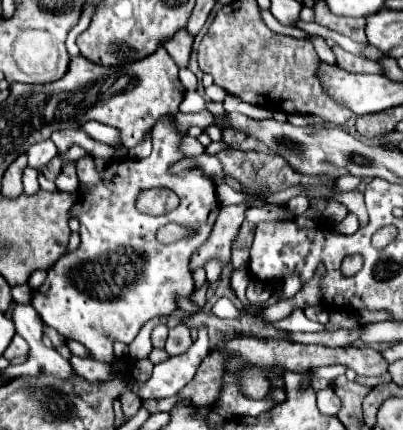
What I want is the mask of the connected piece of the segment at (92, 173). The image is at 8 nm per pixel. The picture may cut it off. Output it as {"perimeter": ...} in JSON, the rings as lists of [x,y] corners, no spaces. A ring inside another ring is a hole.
{"perimeter":[[[167,115],[161,117],[151,131],[151,143],[153,143],[153,153],[147,159],[113,159],[109,161],[103,169],[95,167],[93,157],[81,157],[77,159],[77,177],[79,177],[79,199],[77,199],[77,211],[75,217],[81,223],[81,245],[73,253],[65,253],[51,269],[47,275],[47,283],[39,287],[33,293],[33,307],[43,319],[45,325],[57,329],[65,339],[75,339],[81,345],[87,347],[91,357],[95,361],[111,363],[117,365],[117,357],[113,355],[113,341],[121,343],[131,343],[139,329],[153,317],[159,315],[171,315],[179,309],[177,299],[179,297],[189,297],[195,291],[195,281],[189,269],[189,259],[199,249],[207,239],[213,229],[213,223],[219,213],[219,199],[217,199],[217,187],[213,181],[203,173],[201,167],[193,165],[185,171],[171,173],[171,165],[179,163],[185,159],[185,155],[179,151],[179,145],[183,141],[183,135],[179,133],[175,125],[175,117]],[[149,187],[169,187],[177,193],[181,199],[179,207],[171,213],[165,213],[161,217],[151,217],[139,213],[135,206],[135,199],[139,191],[149,189]],[[165,223],[176,223],[193,227],[197,235],[193,239],[181,239],[173,245],[163,245],[157,241],[155,233],[159,227]]]}

